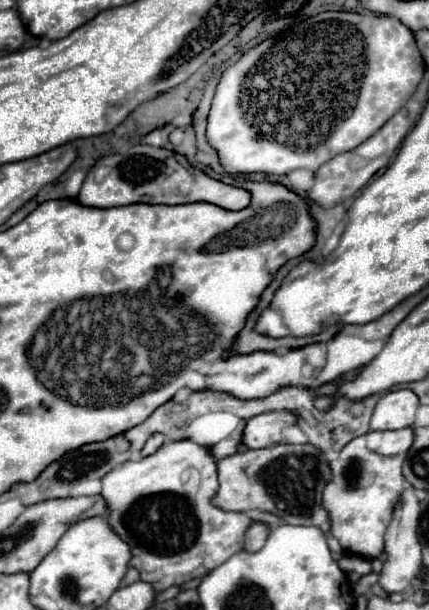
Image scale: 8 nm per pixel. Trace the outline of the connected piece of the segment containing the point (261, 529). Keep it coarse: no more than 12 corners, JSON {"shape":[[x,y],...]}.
{"shape":[[261,522],[245,534],[245,550],[259,552],[269,530]]}

